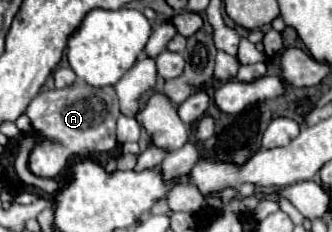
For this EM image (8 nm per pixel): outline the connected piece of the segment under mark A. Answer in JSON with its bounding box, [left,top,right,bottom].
[26,80,120,178]

